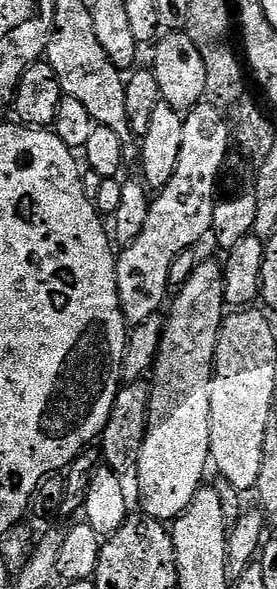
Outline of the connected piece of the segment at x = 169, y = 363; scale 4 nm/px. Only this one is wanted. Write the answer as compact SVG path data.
M207 260L204 264L199 264L191 272L191 277L183 284L183 289L179 292L179 297L175 300L175 305L171 308L171 317L167 316L163 337L160 340L159 355L155 359L153 375L155 381L150 381L151 400L147 403L147 433L141 446L139 455L139 467L137 477L139 476L139 496L143 499L143 508L148 517L153 520L164 522L174 521L182 516L183 511L193 502L193 498L199 492L201 485L204 483L203 475L209 472L209 461L211 458L211 447L209 446L209 434L211 433L211 375L215 373L215 351L217 350L217 338L219 337L219 327L223 325L225 315L225 301L223 298L223 270L222 263L214 264L213 261Z

